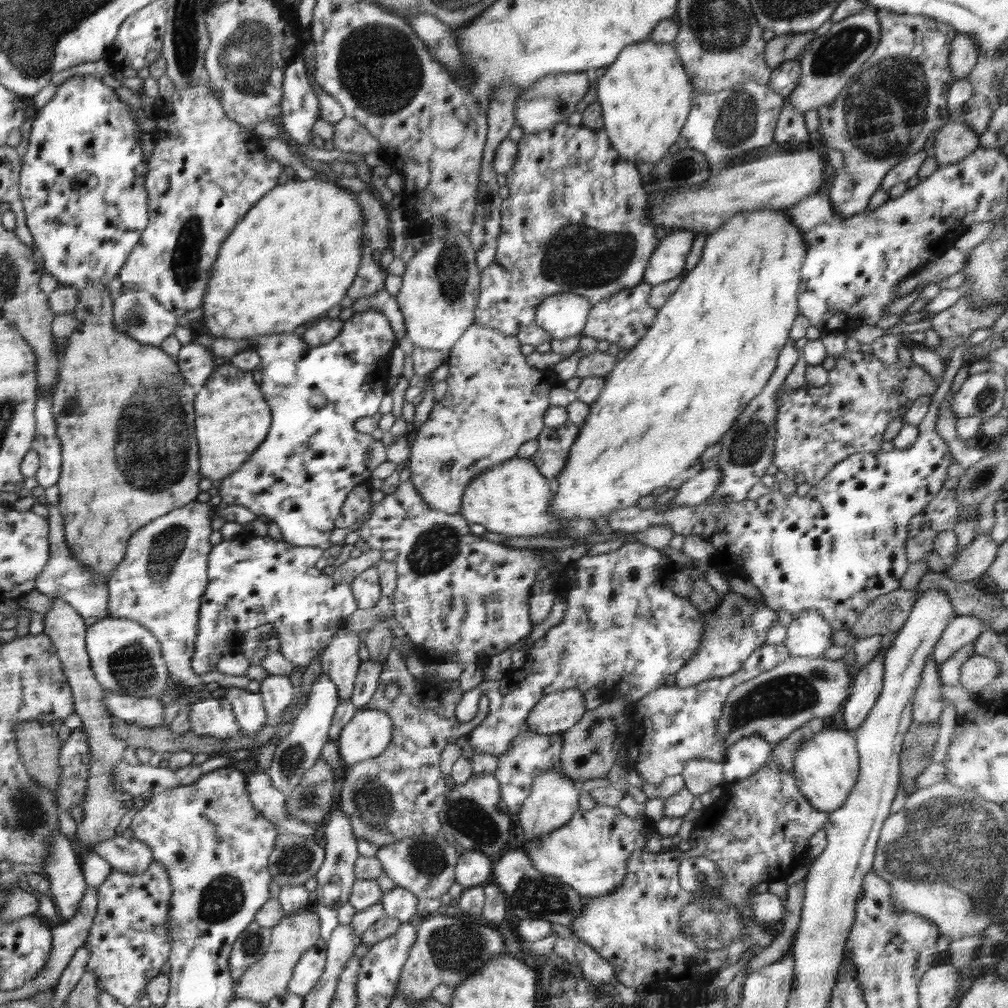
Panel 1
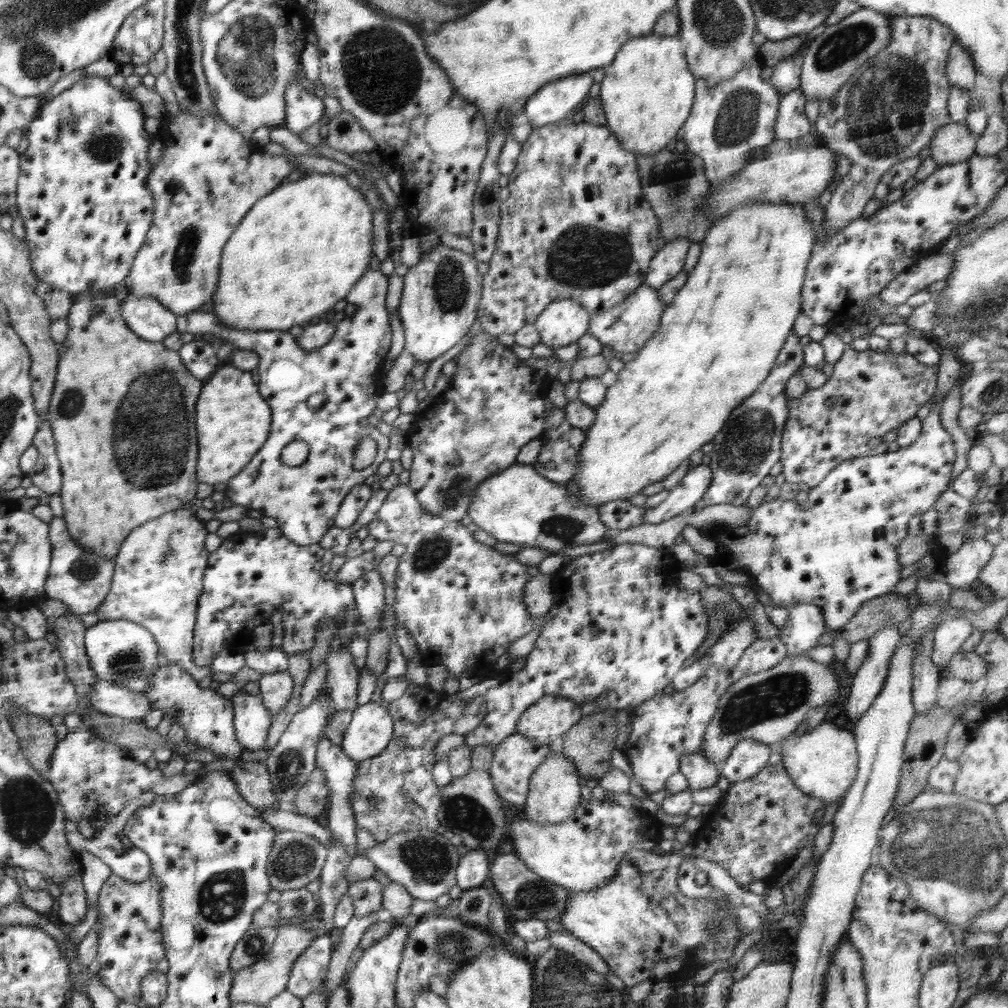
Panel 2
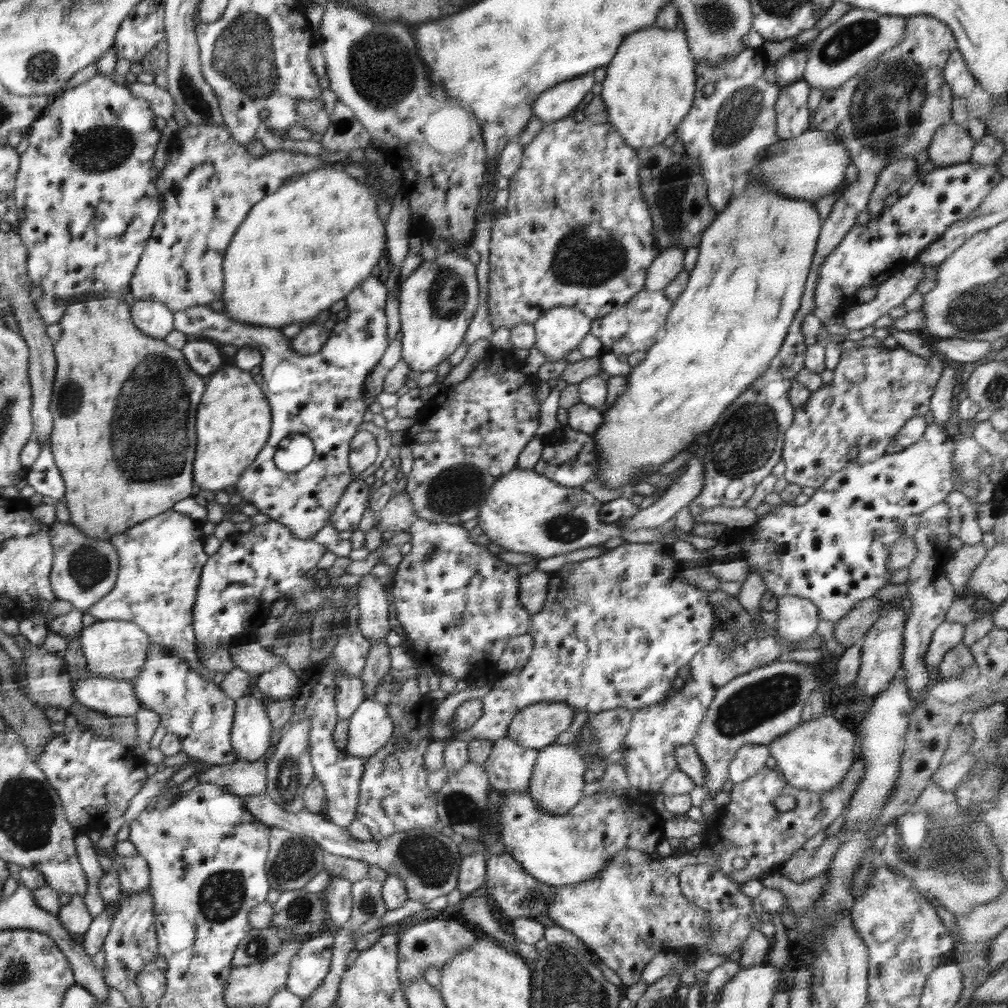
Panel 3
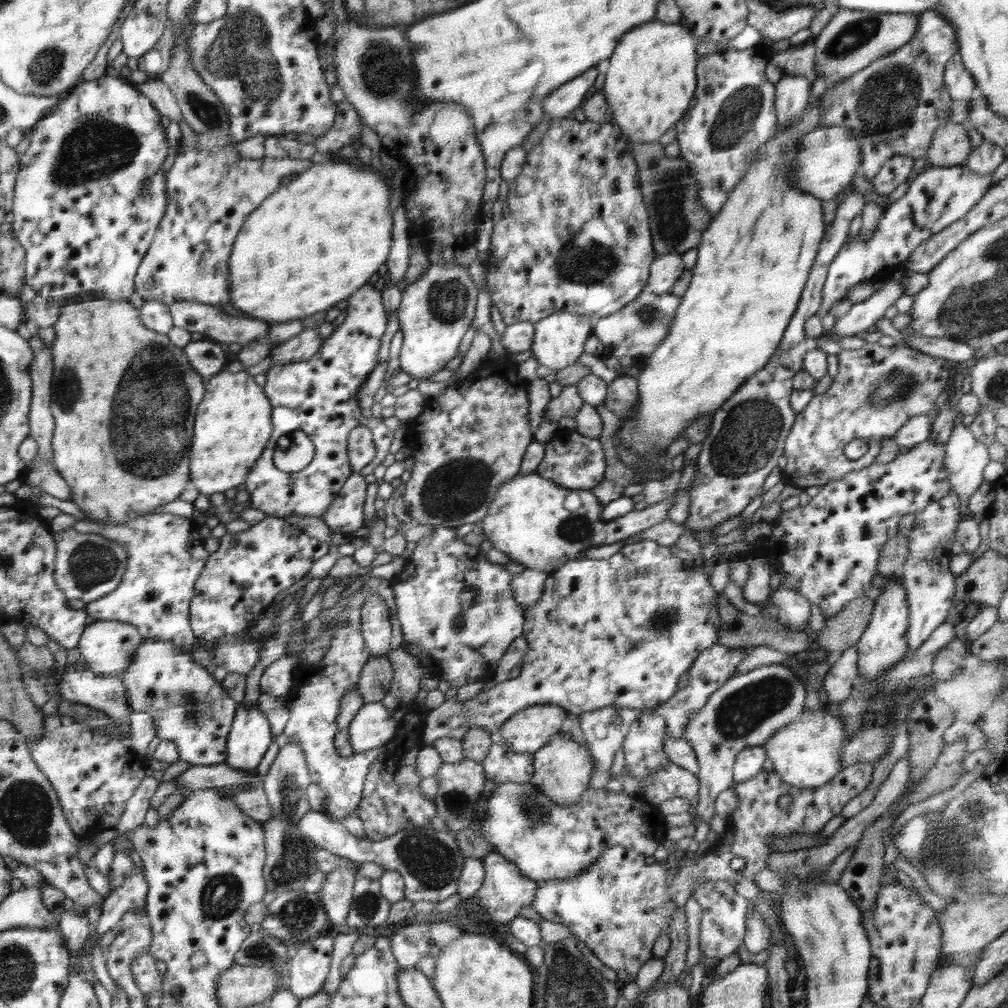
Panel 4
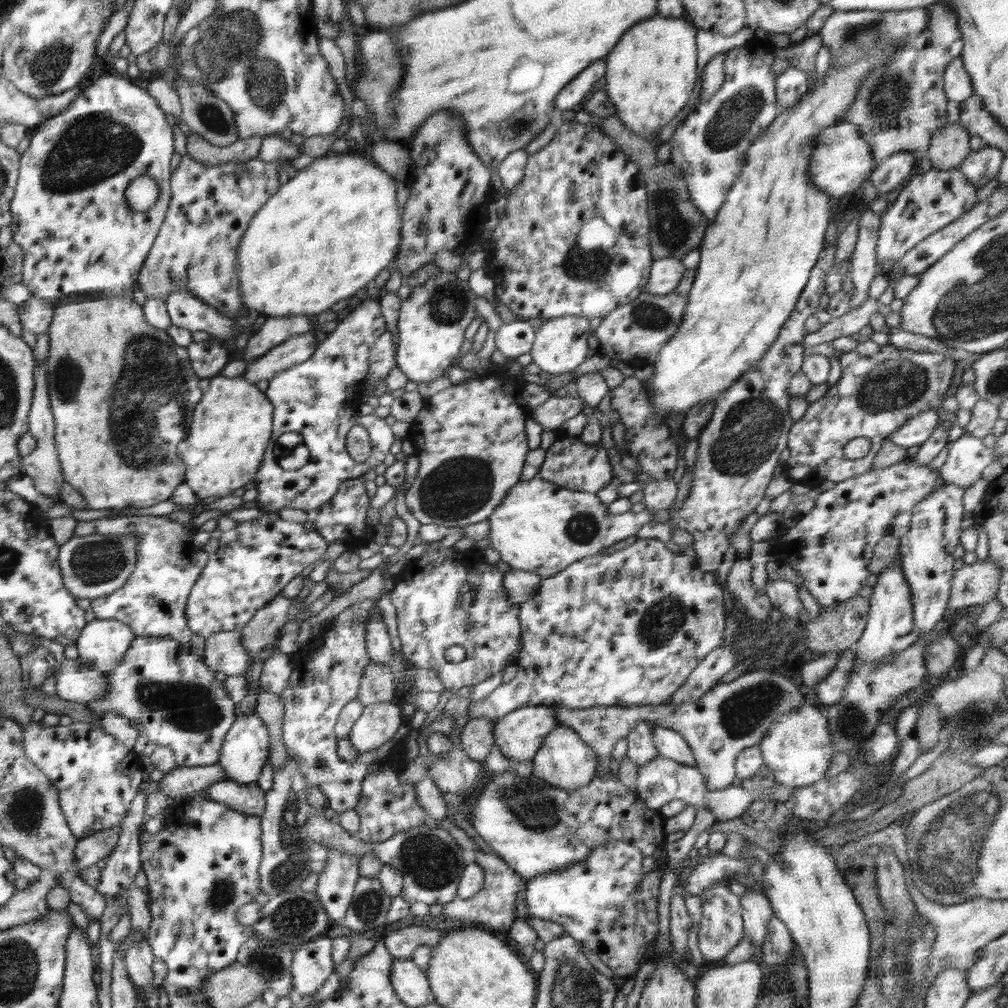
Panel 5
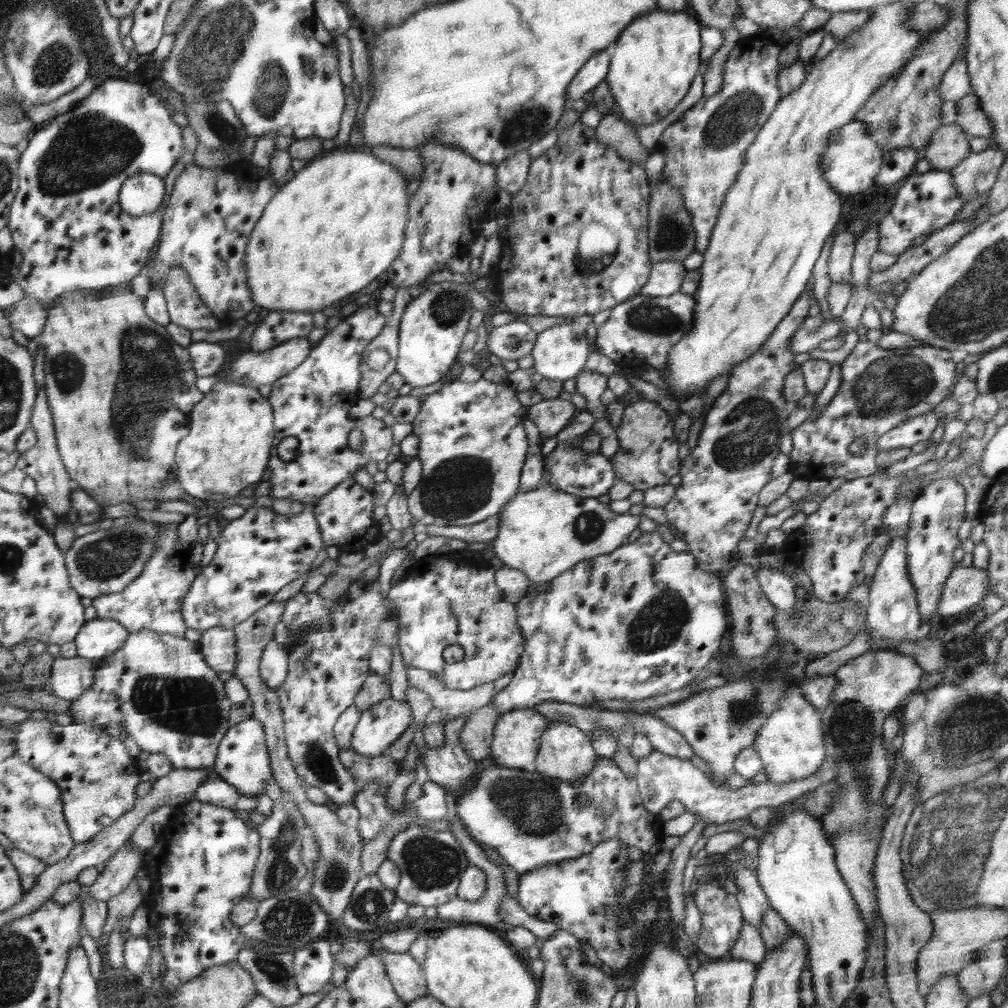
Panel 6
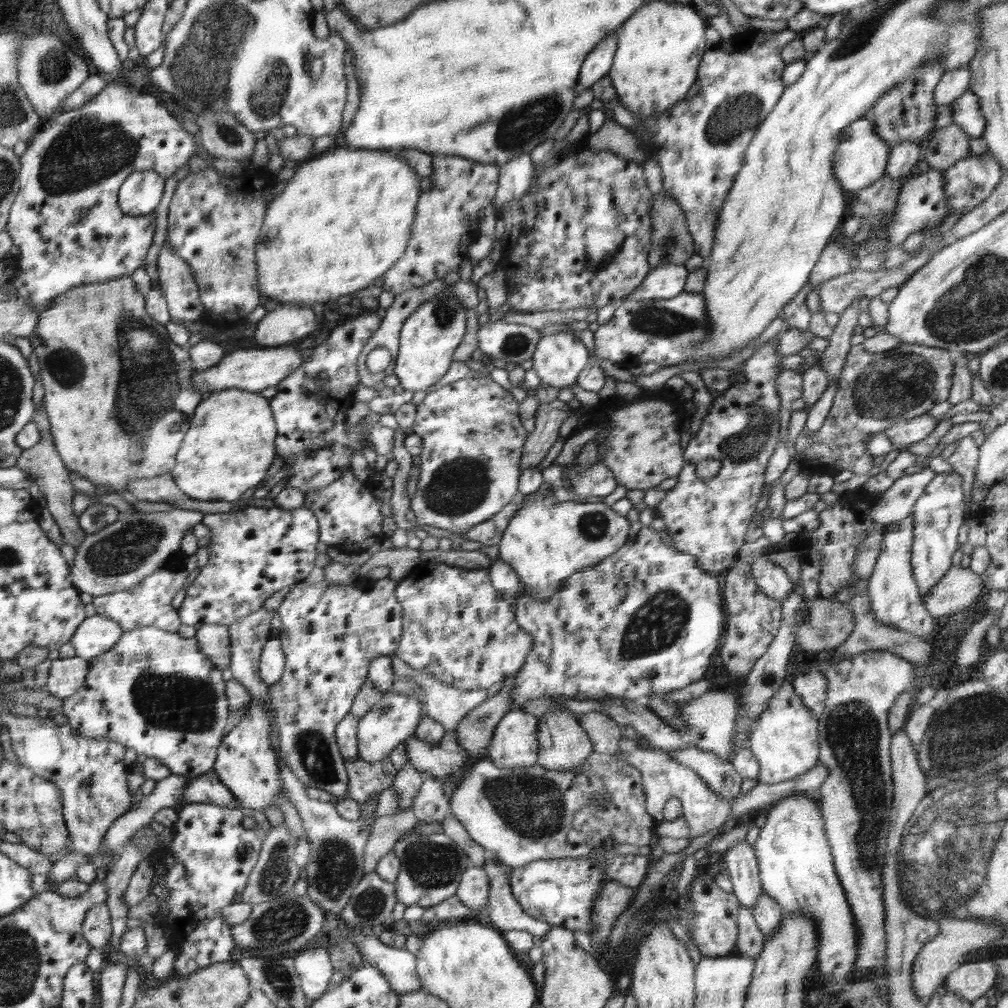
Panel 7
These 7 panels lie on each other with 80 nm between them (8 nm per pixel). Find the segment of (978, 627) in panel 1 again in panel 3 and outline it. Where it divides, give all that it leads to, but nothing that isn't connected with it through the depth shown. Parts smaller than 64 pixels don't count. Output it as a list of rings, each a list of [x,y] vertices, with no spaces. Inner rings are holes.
[[[944,621],[940,624],[933,632],[926,657],[924,657],[926,668],[937,668],[946,653],[962,643],[964,631],[965,625],[963,623]]]

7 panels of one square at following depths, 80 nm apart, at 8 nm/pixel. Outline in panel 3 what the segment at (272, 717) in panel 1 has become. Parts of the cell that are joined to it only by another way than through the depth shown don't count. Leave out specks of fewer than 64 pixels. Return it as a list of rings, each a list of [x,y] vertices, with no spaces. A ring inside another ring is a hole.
[[[282,662],[278,667],[260,675],[255,686],[267,697],[268,705],[268,699],[271,699],[272,702],[280,702],[293,695],[294,691],[301,687],[301,682],[301,678],[295,675],[288,664]]]

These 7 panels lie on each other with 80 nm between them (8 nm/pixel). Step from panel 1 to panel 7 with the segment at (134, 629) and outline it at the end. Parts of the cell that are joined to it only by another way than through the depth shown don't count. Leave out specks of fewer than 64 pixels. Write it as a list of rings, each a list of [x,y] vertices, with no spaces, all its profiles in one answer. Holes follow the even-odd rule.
[[[96,614],[86,618],[76,629],[70,643],[79,658],[89,662],[108,653],[123,636],[124,630],[115,619]]]

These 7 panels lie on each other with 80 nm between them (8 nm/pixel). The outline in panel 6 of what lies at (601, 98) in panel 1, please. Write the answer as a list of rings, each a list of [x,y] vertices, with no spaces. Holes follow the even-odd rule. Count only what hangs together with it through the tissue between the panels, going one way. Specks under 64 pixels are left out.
[[[657,6],[634,19],[619,34],[605,80],[618,104],[622,120],[654,124],[680,104],[701,65],[699,52],[703,27],[688,8],[668,11]]]

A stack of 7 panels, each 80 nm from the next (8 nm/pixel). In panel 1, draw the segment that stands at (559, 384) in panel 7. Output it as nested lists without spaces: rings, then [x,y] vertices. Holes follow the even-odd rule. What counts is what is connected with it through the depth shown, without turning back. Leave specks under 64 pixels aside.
[[[553,294],[542,302],[535,323],[554,340],[564,340],[583,332],[590,316],[590,302],[579,294]]]

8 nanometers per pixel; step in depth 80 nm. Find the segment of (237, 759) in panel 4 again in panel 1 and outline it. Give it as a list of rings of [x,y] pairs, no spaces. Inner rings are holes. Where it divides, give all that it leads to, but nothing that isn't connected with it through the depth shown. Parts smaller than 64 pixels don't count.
[[[232,686],[226,690],[226,694],[223,696],[231,702],[231,706],[234,708],[240,732],[255,735],[262,729],[262,726],[266,726],[266,712],[259,694]]]

